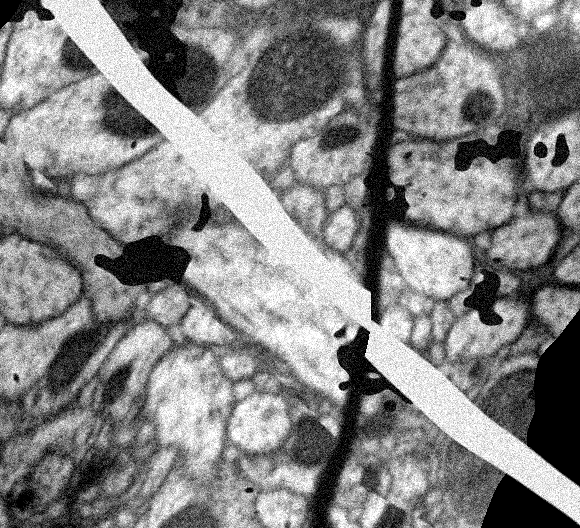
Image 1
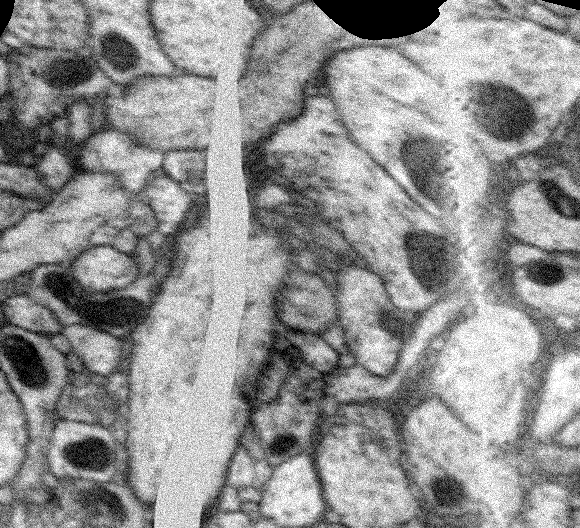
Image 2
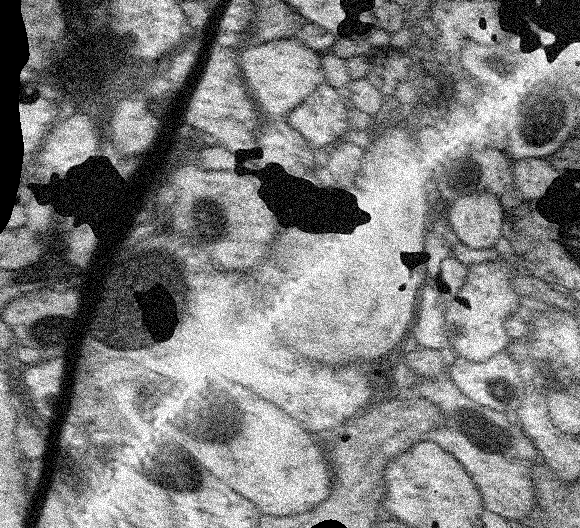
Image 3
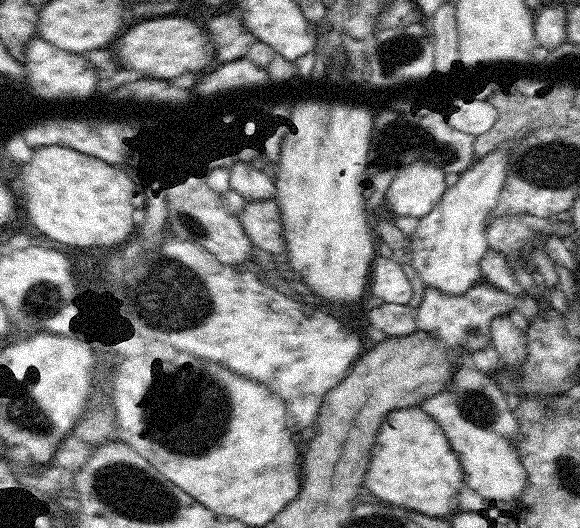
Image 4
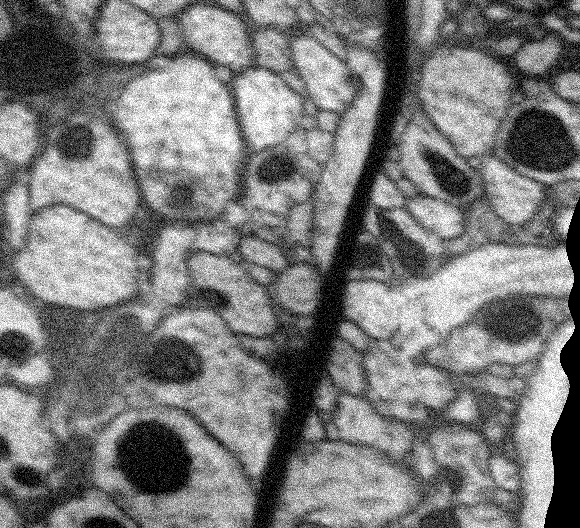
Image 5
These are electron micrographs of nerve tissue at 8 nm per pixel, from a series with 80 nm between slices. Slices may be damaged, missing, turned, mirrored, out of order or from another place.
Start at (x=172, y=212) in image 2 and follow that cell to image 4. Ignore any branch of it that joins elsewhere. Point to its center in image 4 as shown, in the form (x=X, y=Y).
(x=391, y=283)

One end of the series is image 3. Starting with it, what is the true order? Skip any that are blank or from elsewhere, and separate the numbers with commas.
3, 1, 4, 2, 5

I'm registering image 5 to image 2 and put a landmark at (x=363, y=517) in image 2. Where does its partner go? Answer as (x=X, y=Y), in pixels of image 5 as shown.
(x=187, y=73)

